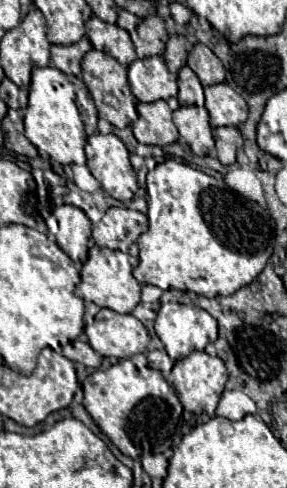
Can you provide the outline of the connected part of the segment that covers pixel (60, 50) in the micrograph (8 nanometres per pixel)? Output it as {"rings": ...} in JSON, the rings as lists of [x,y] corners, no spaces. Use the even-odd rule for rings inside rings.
{"rings":[[[51,45],[51,65],[67,75],[79,75],[83,51],[77,45]]]}

